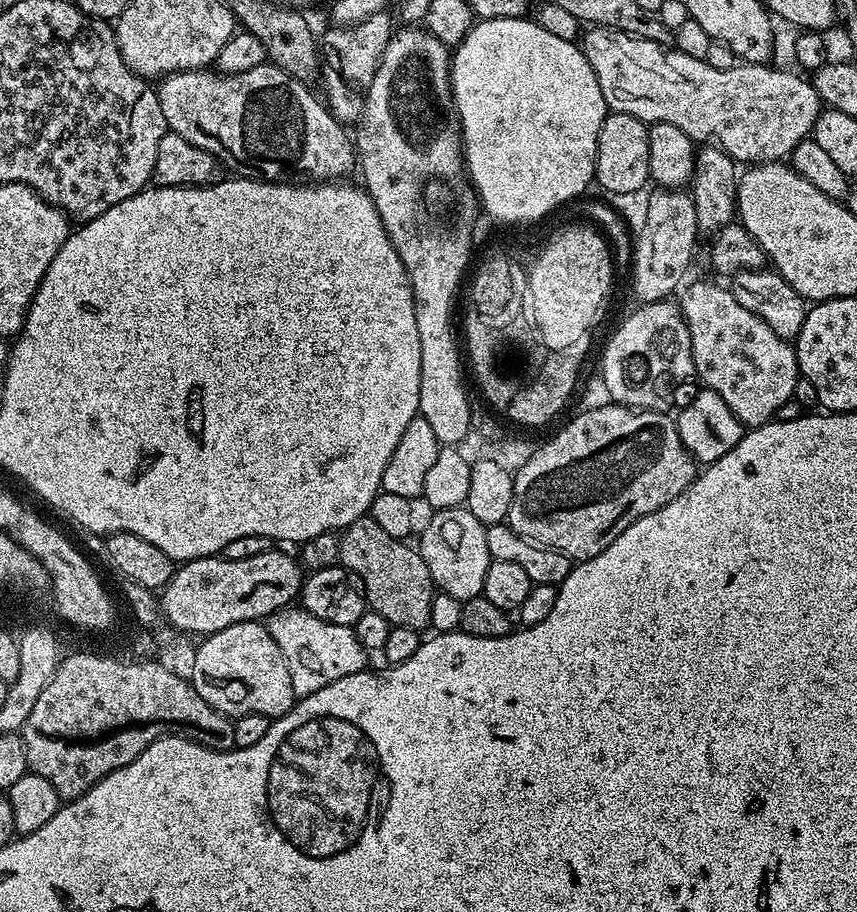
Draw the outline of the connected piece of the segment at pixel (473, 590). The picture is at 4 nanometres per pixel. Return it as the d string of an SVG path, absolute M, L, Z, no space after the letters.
M466 506L442 508L431 515L420 536L418 551L422 562L426 562L426 570L430 570L433 585L461 602L481 595L486 570L493 561L490 549L486 547L486 525L478 522L478 518L474 518Z

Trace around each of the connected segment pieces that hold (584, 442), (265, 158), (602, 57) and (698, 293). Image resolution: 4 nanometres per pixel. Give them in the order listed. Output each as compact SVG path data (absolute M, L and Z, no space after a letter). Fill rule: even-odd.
M604 402L601 408L592 408L589 412L578 413L565 428L558 429L544 445L540 444L534 448L530 460L514 475L514 498L510 502L506 523L512 527L514 534L518 534L524 540L529 540L532 544L540 544L544 548L565 552L576 562L589 560L602 554L602 550L606 550L606 546L610 546L610 542L614 542L614 538L618 538L618 534L622 534L622 530L626 530L634 522L638 522L638 518L646 518L646 514L654 514L658 510L662 510L662 506L674 502L674 498L678 498L678 494L682 494L696 481L697 475L698 461L688 453L686 446L682 446L682 438L676 429L676 421L667 411L633 410L624 407L623 404Z
M271 62L238 74L225 75L215 70L174 72L159 81L160 105L166 114L169 132L178 134L206 150L228 168L236 178L259 178L269 182L336 182L348 178L358 164L349 129L332 115L327 103L311 92L309 85L295 80Z
M599 26L589 27L583 33L582 47L586 58L590 62L590 66L594 70L594 78L598 78L598 86L602 86L602 98L606 98L611 111L630 114L634 118L643 120L649 126L658 122L666 122L670 126L678 126L678 130L682 130L692 141L707 142L709 145L721 148L727 156L732 157L737 162L749 160L747 163L755 166L769 162L780 162L785 158L791 157L792 151L796 149L797 145L809 139L812 128L822 111L820 95L818 90L814 90L811 79L804 77L803 80L802 77L795 76L792 72L783 72L782 69L772 68L773 66L768 64L745 64L738 62L730 70L714 70L714 66L710 66L707 60L690 58L690 54L682 54L676 51L675 47L665 46L653 40L643 40L637 36L628 36L625 32L620 32L616 28L601 28Z
M704 280L690 284L679 293L681 296L678 296L678 303L680 313L684 315L684 321L690 330L690 350L694 358L696 376L704 388L714 390L722 398L722 402L726 402L726 406L734 410L745 429L761 428L775 417L782 402L794 397L794 386L796 381L801 379L796 349L789 341L778 338L778 334L774 334L774 330L770 330L770 326L766 326L766 322L762 322L758 314L750 314L746 306L741 306L738 298L734 298L731 287L707 284Z

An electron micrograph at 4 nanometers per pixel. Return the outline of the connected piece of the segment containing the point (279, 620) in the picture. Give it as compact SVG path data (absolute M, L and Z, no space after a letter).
M303 607L281 608L267 617L266 623L274 642L278 642L278 650L282 650L282 658L286 658L286 666L290 666L290 682L294 682L294 694L298 698L369 667L369 653L364 651L352 628L314 618L314 614L305 612Z

